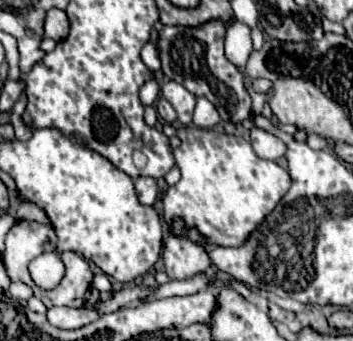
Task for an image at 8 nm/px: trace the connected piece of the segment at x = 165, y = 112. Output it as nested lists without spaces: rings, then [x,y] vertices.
[[[159,98],[157,100],[157,104],[155,104],[155,108],[157,108],[157,112],[159,112],[159,116],[165,120],[165,122],[175,122],[177,120],[177,114],[175,114],[175,110],[173,110],[173,106],[165,100],[165,98]]]

